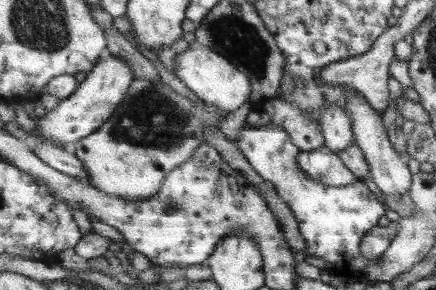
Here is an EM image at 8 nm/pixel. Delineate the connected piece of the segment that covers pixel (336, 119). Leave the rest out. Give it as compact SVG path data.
M327 102L323 105L319 123L323 135L326 137L326 146L334 152L347 150L347 147L357 141L350 115L343 108L339 108L337 104Z

